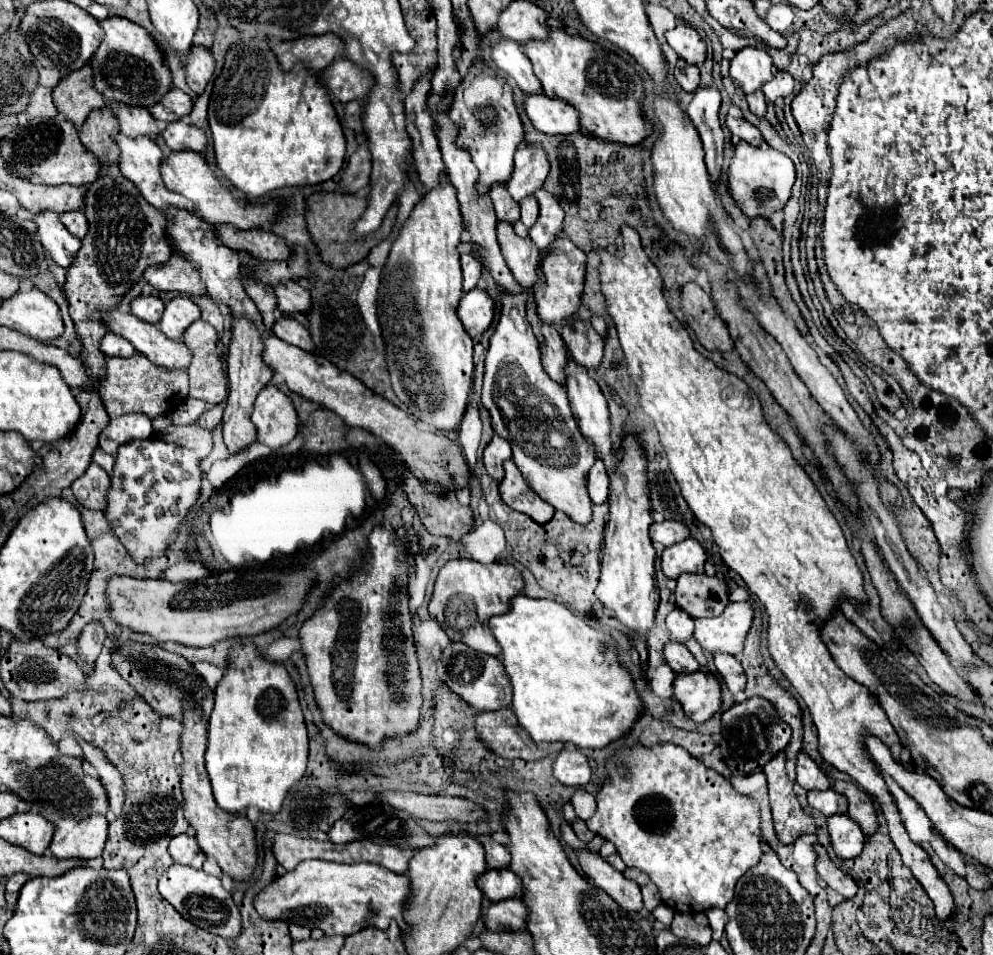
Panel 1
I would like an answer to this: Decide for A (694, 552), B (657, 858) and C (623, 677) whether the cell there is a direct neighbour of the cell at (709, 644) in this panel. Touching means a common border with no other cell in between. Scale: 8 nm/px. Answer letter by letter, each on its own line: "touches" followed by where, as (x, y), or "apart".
A: apart
B: apart
C: apart

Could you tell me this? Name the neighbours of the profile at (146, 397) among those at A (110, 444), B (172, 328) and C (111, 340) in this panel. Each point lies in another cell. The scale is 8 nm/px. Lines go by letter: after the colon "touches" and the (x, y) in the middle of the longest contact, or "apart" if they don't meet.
A: touches (133, 412)
B: apart
C: touches (121, 356)

